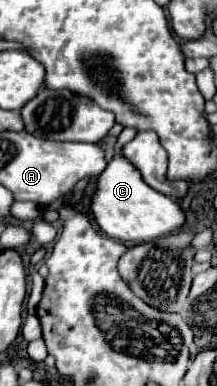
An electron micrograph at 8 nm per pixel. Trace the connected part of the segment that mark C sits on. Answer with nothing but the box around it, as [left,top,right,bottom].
[92,127,186,243]

